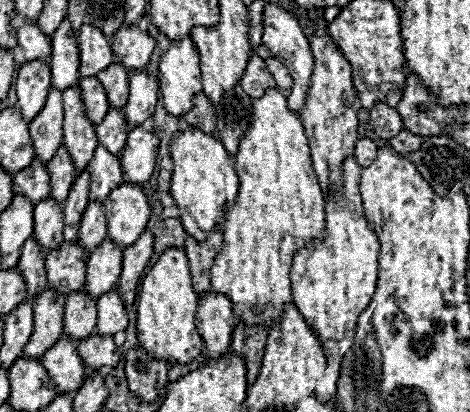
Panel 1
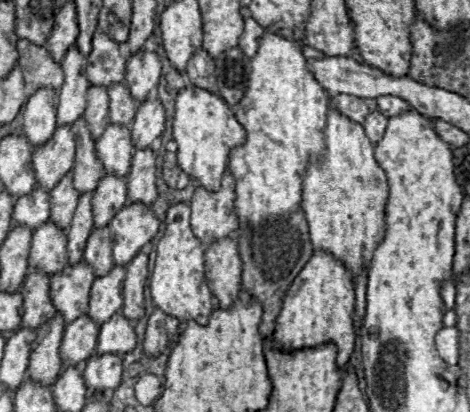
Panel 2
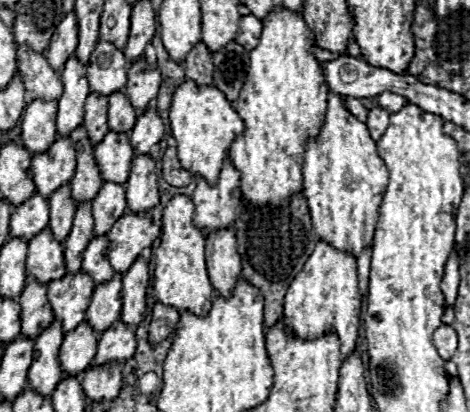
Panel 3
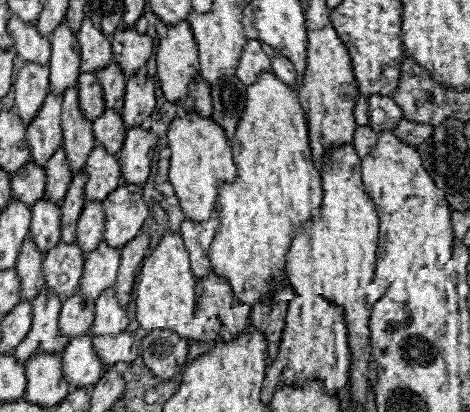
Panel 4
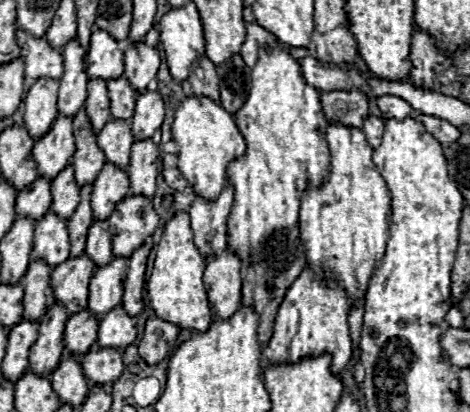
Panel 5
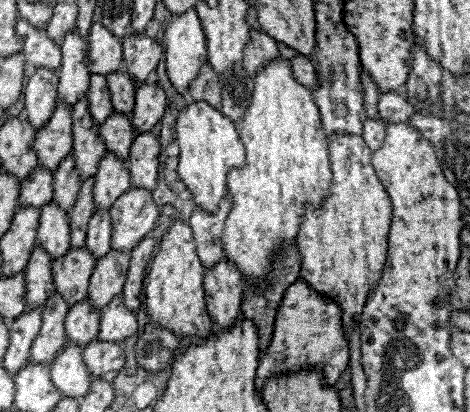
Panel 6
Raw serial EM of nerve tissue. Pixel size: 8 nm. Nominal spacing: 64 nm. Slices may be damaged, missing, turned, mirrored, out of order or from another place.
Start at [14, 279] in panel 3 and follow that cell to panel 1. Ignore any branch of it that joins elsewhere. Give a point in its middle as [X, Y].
[16, 226]

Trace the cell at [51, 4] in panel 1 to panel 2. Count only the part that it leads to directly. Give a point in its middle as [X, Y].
[63, 36]

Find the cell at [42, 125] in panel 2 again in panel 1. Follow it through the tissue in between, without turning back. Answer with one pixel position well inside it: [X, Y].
[34, 79]

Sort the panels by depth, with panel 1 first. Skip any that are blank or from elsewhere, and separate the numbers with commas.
1, 4, 6, 5, 2, 3

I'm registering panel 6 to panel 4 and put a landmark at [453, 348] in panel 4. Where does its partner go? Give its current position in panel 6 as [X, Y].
[443, 351]

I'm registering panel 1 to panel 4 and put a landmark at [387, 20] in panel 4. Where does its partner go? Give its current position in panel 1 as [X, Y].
[389, 27]

